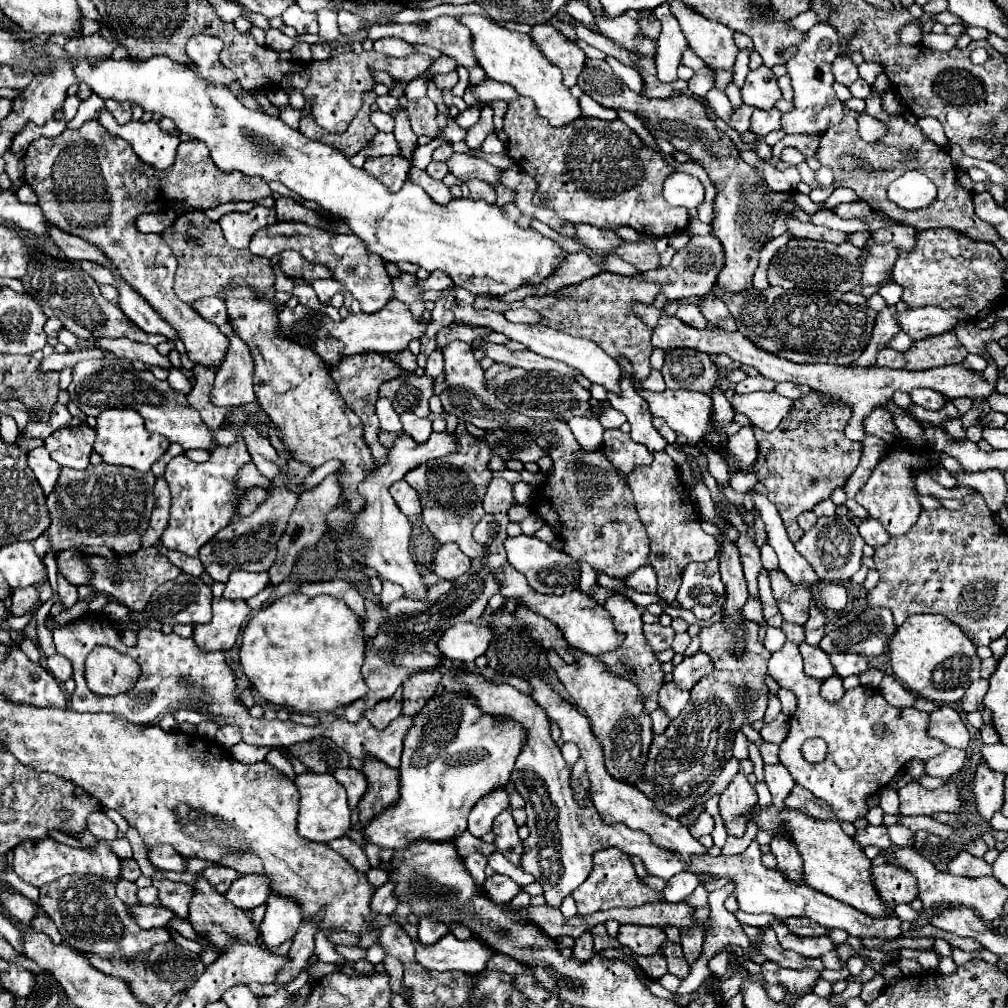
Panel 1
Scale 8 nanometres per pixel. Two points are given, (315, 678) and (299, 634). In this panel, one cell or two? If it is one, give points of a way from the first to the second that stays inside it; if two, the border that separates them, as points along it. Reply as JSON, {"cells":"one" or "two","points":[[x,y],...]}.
{"cells":"one","points":[[314,672]]}

